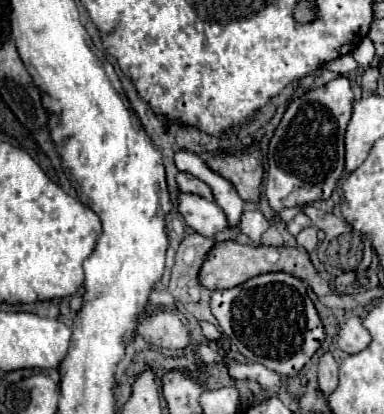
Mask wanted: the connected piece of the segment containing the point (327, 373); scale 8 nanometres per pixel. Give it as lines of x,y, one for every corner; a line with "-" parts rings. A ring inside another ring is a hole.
330,351
322,353
318,359
318,383
324,395
330,395
330,391
334,391
334,387
338,385
338,363
332,357

